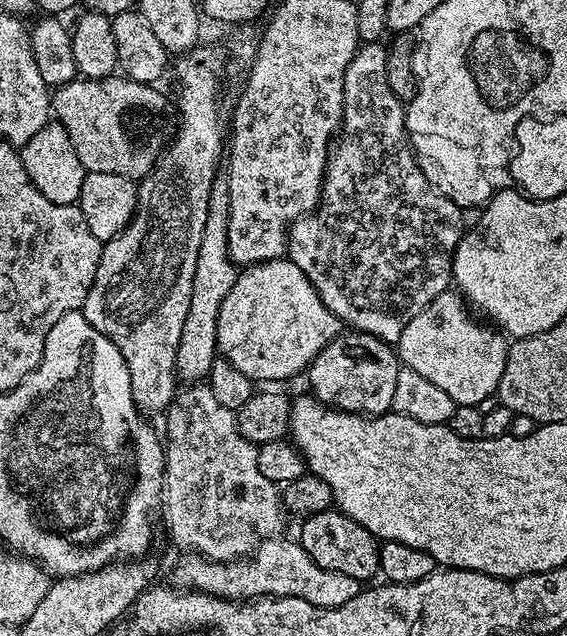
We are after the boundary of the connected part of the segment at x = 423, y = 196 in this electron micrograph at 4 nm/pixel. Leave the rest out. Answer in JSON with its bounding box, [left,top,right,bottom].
[286,45,464,344]

